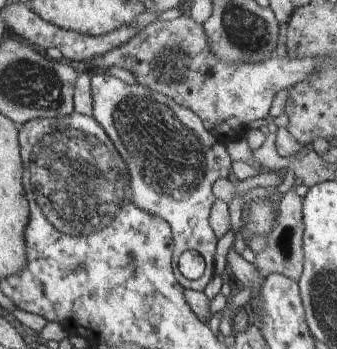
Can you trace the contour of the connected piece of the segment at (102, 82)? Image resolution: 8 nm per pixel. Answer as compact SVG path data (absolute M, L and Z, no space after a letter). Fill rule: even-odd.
M95 74L90 78L90 95L92 98L91 116L105 131L117 152L126 164L130 182L129 195L137 208L155 216L160 216L170 226L173 252L170 267L176 281L184 288L202 291L214 275L213 254L217 238L209 226L210 208L215 200L212 184L215 180L226 178L230 171L230 160L225 146L220 143L204 126L201 119L188 108L177 104L172 98L157 96L157 92L145 85L125 84L122 80L109 74ZM185 250L195 250L205 263L202 275L190 281L185 279L177 269L177 258Z

